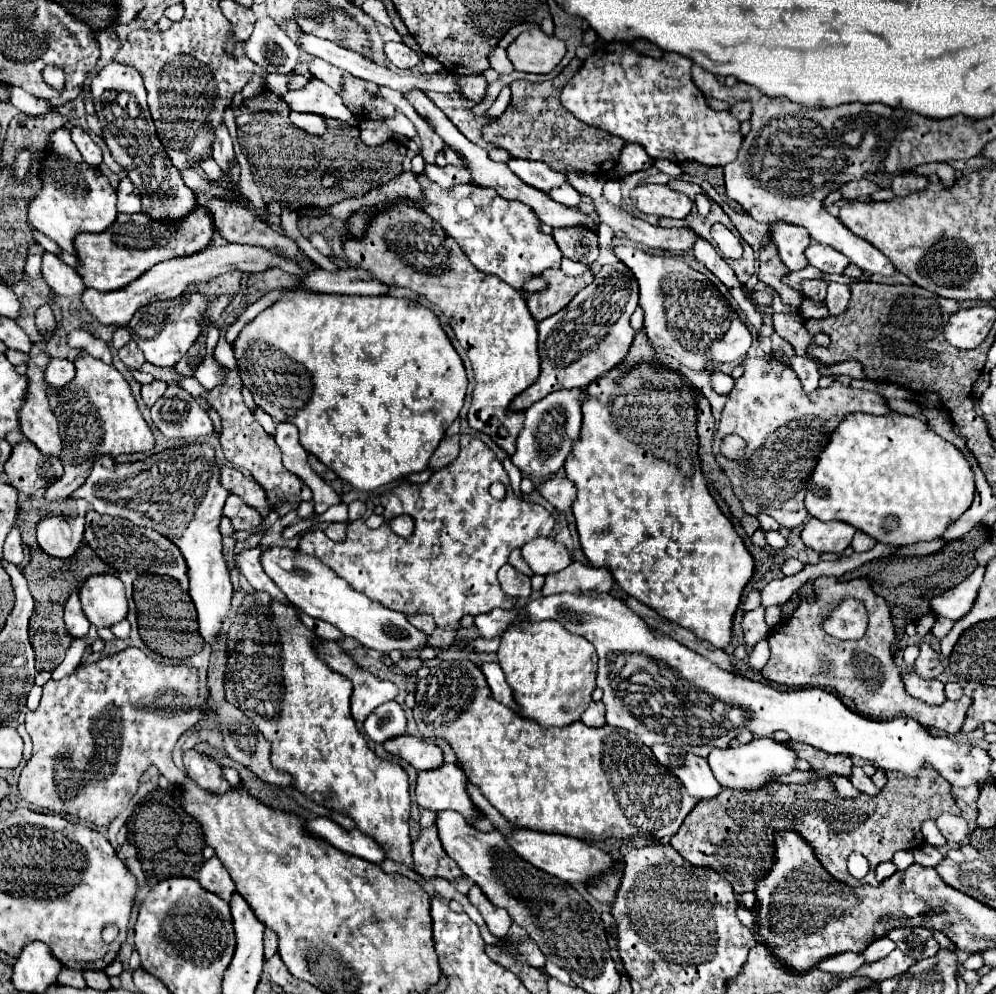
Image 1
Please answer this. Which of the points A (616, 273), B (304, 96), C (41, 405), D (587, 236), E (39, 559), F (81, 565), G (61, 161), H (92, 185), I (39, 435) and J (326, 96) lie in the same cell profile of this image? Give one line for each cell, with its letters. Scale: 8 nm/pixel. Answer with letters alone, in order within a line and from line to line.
A
B J
C I
D
E F
G H

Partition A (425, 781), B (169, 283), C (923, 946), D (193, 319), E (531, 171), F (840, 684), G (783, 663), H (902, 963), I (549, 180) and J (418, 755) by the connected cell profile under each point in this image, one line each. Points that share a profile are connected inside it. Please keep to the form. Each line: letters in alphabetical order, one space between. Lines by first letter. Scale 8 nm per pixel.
A
B
C
D
E I
F G
H
J

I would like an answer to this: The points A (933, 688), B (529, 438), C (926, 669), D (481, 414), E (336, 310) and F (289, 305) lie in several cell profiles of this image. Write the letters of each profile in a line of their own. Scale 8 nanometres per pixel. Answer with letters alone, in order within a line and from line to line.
A
B
C
D
E F

